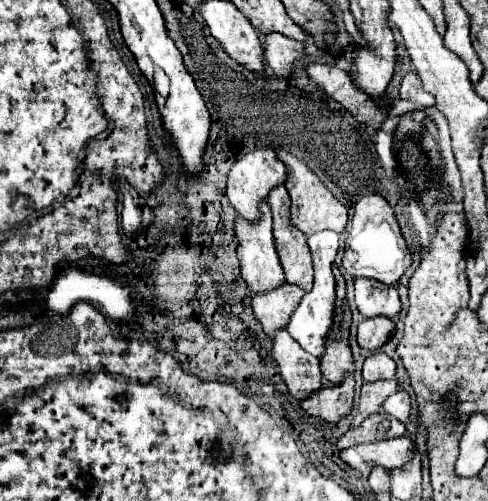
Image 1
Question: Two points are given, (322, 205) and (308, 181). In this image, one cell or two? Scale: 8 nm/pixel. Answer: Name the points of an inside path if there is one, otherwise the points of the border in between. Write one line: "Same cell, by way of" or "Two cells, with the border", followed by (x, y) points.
Same cell, by way of (315, 192)

